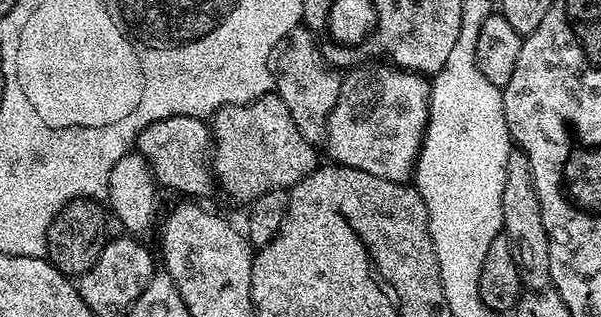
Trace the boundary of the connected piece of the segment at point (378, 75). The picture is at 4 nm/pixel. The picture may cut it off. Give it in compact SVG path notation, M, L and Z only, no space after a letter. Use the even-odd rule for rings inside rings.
M377 62L370 66L358 64L342 77L339 100L335 100L335 108L329 117L323 147L333 157L330 159L336 165L355 168L359 172L371 172L371 176L379 176L379 180L408 183L414 177L421 142L425 139L431 86L422 75L415 74L412 70L402 70L393 64Z

